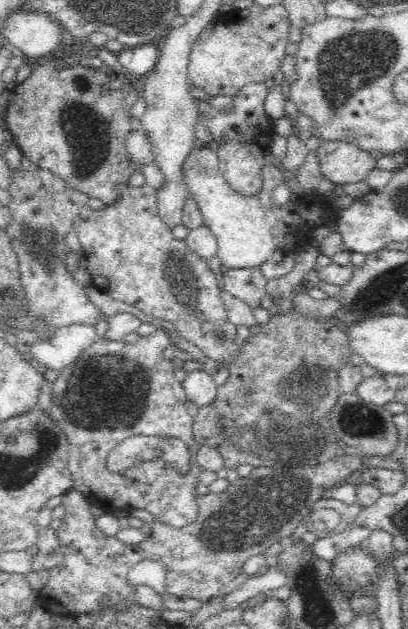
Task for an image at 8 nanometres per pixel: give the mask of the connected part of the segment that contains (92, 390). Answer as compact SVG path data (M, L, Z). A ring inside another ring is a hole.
M157 329L152 336L140 338L135 344L111 342L99 337L73 365L59 372L59 377L51 383L52 395L46 406L70 443L68 466L73 488L81 492L91 506L99 507L109 514L118 510L146 511L165 525L182 528L192 524L199 513L196 497L200 495L197 484L202 470L197 464L200 446L193 437L198 407L189 403L183 386L174 378L174 366L170 360L164 359L163 352L169 348L170 343L172 341L166 332ZM140 435L182 439L189 450L188 472L180 472L179 468L162 459L136 463L123 472L110 470L107 467L108 455L127 438Z

